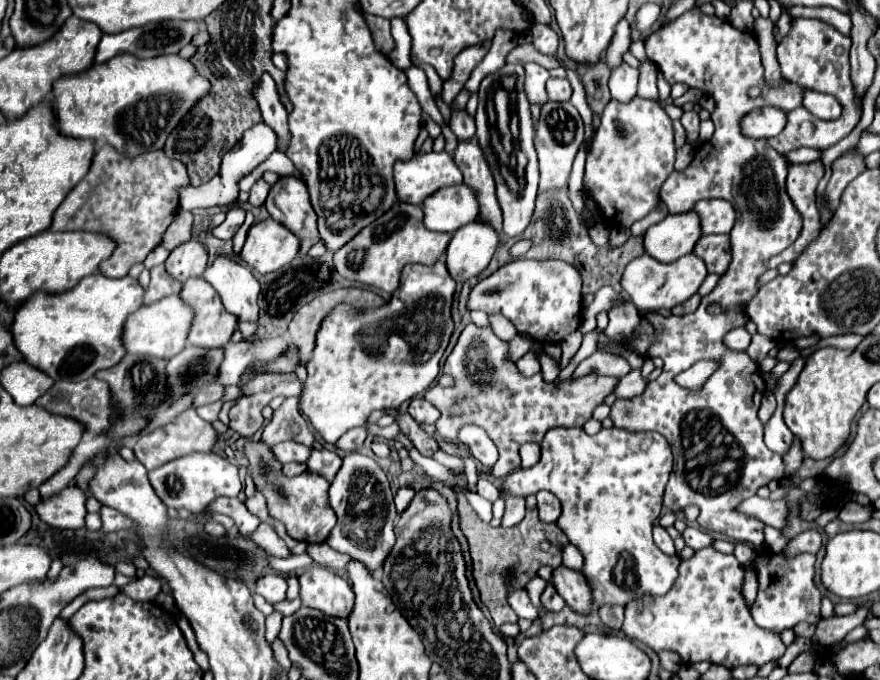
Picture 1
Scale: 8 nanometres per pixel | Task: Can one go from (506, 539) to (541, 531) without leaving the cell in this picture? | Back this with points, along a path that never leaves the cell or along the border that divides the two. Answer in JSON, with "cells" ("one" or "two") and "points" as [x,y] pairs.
{"cells":"one","points":[[525,550]]}

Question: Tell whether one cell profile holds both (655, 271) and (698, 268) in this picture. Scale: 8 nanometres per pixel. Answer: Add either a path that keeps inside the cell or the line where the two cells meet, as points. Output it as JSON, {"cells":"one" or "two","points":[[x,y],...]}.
{"cells":"one","points":[[698,267]]}

